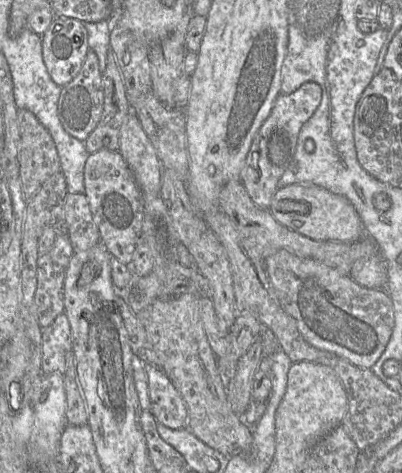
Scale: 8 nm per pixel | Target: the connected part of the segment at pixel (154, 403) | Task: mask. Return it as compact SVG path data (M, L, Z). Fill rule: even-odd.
M145 364L150 412L159 424L171 429L187 425L188 411L184 400L169 377L159 368Z

